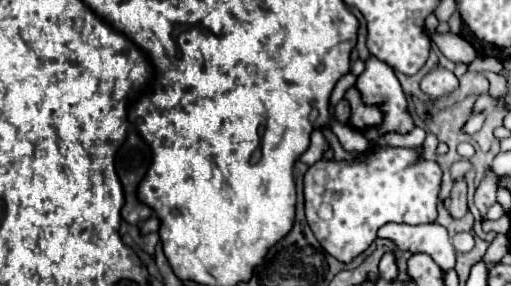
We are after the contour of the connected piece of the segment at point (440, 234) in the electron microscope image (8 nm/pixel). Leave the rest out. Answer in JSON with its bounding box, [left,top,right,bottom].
[378,224,456,270]

